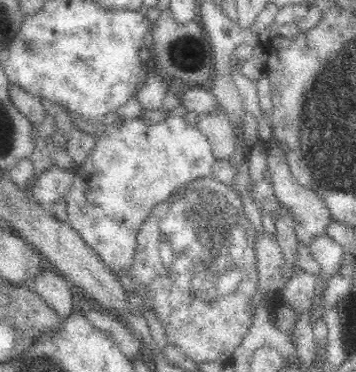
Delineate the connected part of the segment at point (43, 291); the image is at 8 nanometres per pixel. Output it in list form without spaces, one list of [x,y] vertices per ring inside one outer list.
[[[41,270],[31,281],[34,293],[62,320],[72,312],[75,290],[58,272]]]

